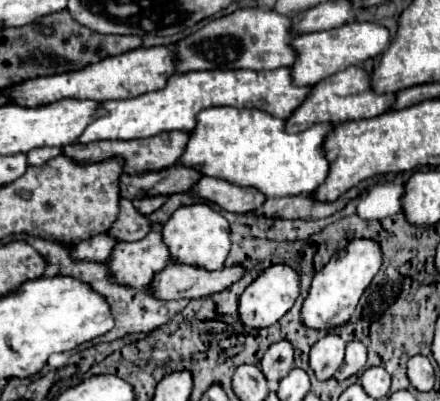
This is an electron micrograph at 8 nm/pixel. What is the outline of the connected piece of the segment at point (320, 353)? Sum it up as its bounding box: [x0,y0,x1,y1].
[310,335,346,381]

